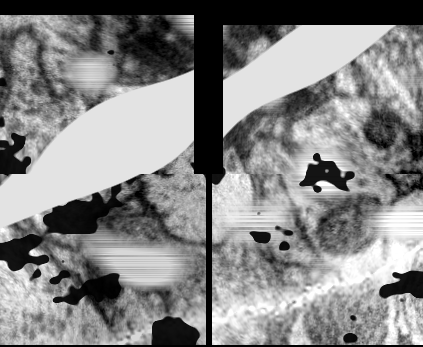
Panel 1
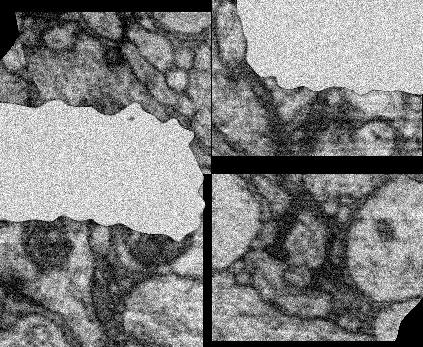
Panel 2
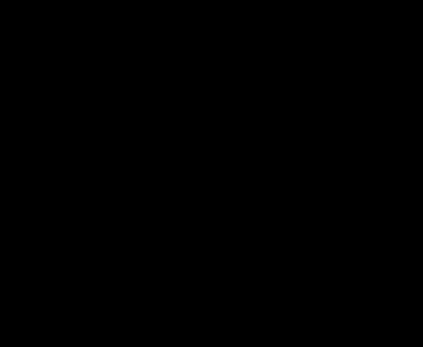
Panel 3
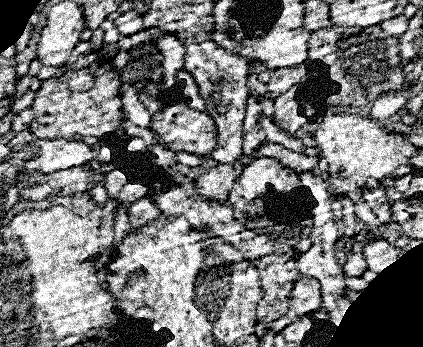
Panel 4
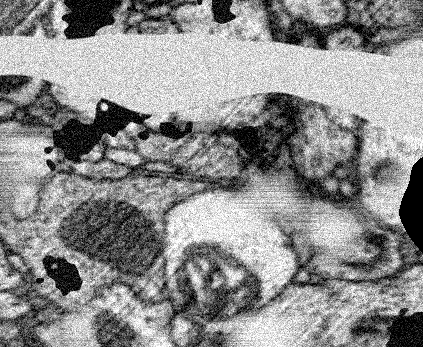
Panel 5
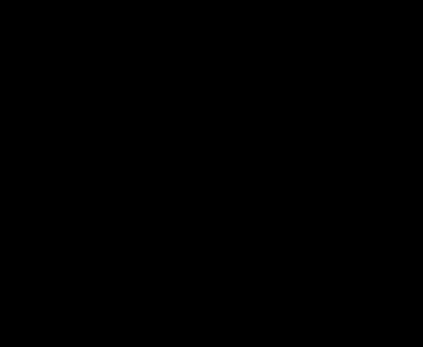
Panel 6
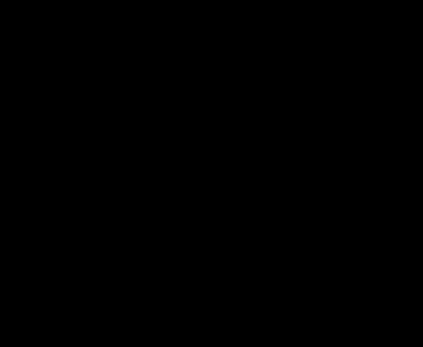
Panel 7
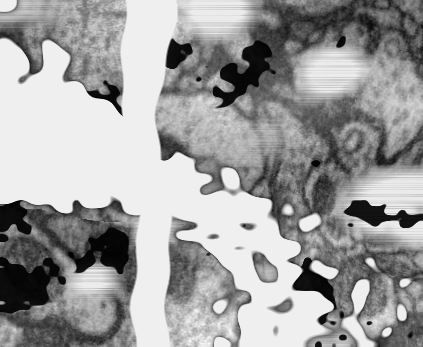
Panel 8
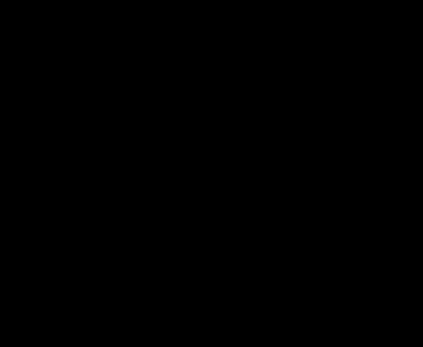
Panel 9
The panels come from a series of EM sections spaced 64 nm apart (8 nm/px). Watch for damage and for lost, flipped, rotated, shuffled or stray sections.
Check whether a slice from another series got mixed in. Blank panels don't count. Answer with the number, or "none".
4

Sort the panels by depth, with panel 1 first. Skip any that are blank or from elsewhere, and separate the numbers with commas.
1, 8, 2, 5

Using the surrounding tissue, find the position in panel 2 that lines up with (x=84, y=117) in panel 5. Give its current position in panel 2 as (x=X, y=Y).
(x=165, y=21)

